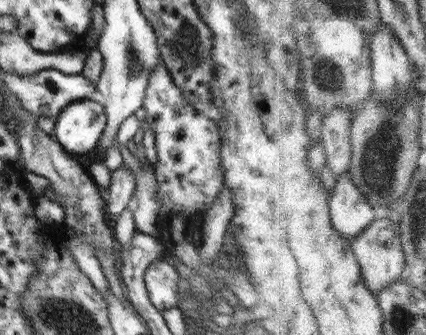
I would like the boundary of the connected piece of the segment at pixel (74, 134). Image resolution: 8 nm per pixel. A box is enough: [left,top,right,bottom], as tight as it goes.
[52,99,106,154]

